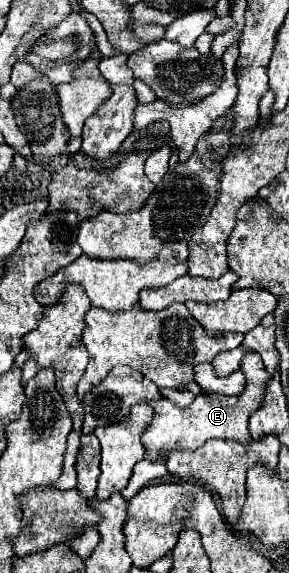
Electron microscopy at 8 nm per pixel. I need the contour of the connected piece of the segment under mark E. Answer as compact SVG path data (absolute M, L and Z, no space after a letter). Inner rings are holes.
M256 352L246 354L246 358L240 364L242 372L246 374L246 390L240 396L222 396L222 394L200 394L188 408L178 408L170 400L160 398L150 402L154 408L154 418L148 424L148 428L142 434L142 444L146 448L148 460L160 460L160 454L170 454L172 450L196 450L210 438L222 438L222 440L234 440L238 444L248 446L252 438L248 436L249 418L252 412L256 412L264 404L264 390L266 382L272 378L260 356Z

